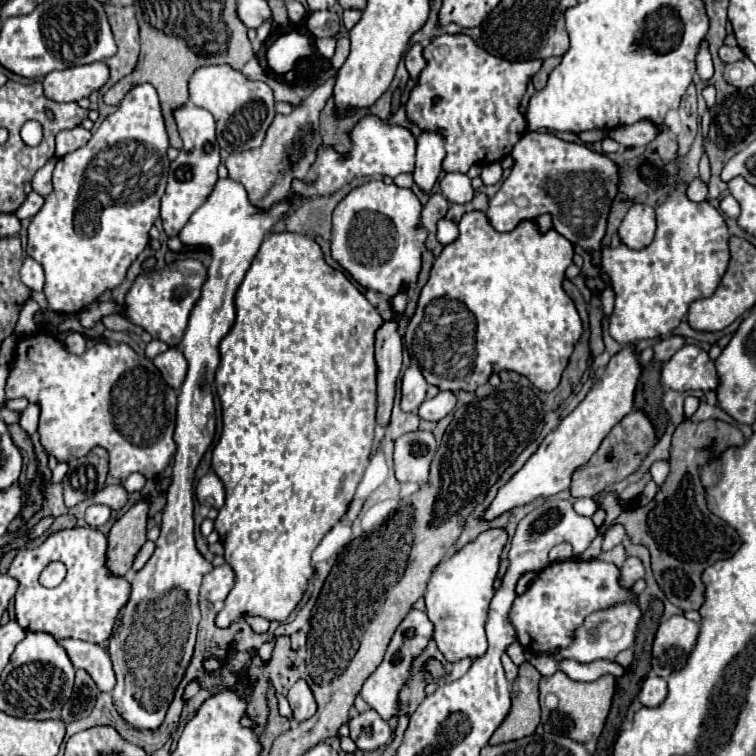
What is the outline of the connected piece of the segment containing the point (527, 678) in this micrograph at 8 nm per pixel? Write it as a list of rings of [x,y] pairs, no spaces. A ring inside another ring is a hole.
[[[532,663],[520,665],[520,673],[512,683],[512,709],[504,719],[502,727],[492,735],[490,745],[500,745],[508,741],[522,739],[532,735],[540,723],[540,705],[538,705],[538,681],[540,673]]]

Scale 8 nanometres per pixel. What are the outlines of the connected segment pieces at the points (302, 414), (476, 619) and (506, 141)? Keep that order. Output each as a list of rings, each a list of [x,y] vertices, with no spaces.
[[[270,233],[256,257],[250,263],[250,269],[242,281],[242,285],[236,291],[236,323],[232,325],[230,333],[220,341],[220,367],[216,371],[216,391],[222,401],[222,435],[218,445],[212,453],[211,467],[220,477],[220,481],[226,487],[226,503],[218,511],[214,529],[220,533],[220,541],[226,549],[224,559],[228,565],[232,565],[236,573],[236,585],[232,587],[230,595],[226,597],[224,609],[218,613],[216,623],[218,627],[226,627],[230,621],[238,619],[242,613],[260,615],[268,621],[284,621],[296,603],[302,599],[304,589],[308,587],[308,581],[312,579],[312,567],[310,567],[310,555],[316,549],[316,545],[322,541],[322,537],[342,519],[342,515],[348,509],[348,503],[354,497],[356,485],[360,483],[364,469],[370,461],[370,451],[374,443],[374,417],[376,417],[376,361],[374,361],[374,331],[382,325],[382,317],[376,311],[376,307],[350,283],[350,279],[342,273],[332,269],[324,261],[324,253],[320,245],[308,237],[298,233]]]
[[[504,527],[488,529],[480,533],[474,541],[466,543],[454,555],[442,559],[426,589],[426,615],[434,625],[432,639],[436,641],[438,649],[444,653],[446,661],[458,661],[462,657],[480,657],[484,655],[488,641],[486,641],[486,619],[490,601],[496,593],[494,581],[500,569],[500,553],[508,543],[508,533]]]
[[[442,33],[422,51],[426,67],[420,71],[406,103],[406,117],[420,131],[440,131],[446,143],[444,171],[468,173],[476,163],[504,159],[526,131],[520,113],[522,97],[542,61],[506,61],[490,55],[464,33]]]

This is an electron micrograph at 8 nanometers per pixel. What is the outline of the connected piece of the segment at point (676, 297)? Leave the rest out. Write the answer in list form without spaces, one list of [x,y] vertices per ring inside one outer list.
[[[680,187],[670,199],[666,199],[656,207],[656,215],[658,215],[658,229],[654,241],[648,247],[634,251],[628,249],[626,245],[620,245],[602,251],[602,269],[610,275],[616,293],[616,307],[614,313],[610,315],[610,335],[622,347],[640,339],[654,339],[676,329],[684,319],[692,301],[714,295],[730,261],[730,249],[728,249],[730,235],[726,223],[710,203],[688,201],[686,189]]]

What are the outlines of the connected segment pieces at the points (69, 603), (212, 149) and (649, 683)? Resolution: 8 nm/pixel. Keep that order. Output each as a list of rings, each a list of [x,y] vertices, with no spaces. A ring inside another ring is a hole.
[[[72,527],[62,529],[34,549],[22,549],[10,563],[8,575],[18,581],[16,591],[16,621],[22,629],[46,631],[56,641],[60,639],[80,639],[90,643],[102,643],[110,637],[112,627],[118,619],[120,609],[126,605],[130,583],[122,577],[110,575],[106,571],[106,537],[92,527]],[[50,561],[62,561],[68,567],[66,579],[54,587],[46,589],[38,583],[42,569]]]
[[[186,103],[182,107],[174,109],[174,119],[180,131],[180,137],[184,141],[184,147],[180,149],[180,155],[170,165],[170,179],[166,193],[162,195],[160,203],[160,217],[164,223],[164,231],[168,237],[174,237],[188,221],[188,217],[208,199],[210,191],[214,189],[214,183],[218,179],[216,169],[220,165],[220,147],[216,141],[216,123],[210,111],[196,107],[194,103]]]
[[[648,677],[638,693],[638,699],[644,707],[658,707],[666,699],[666,695],[668,695],[666,681],[662,677]]]

